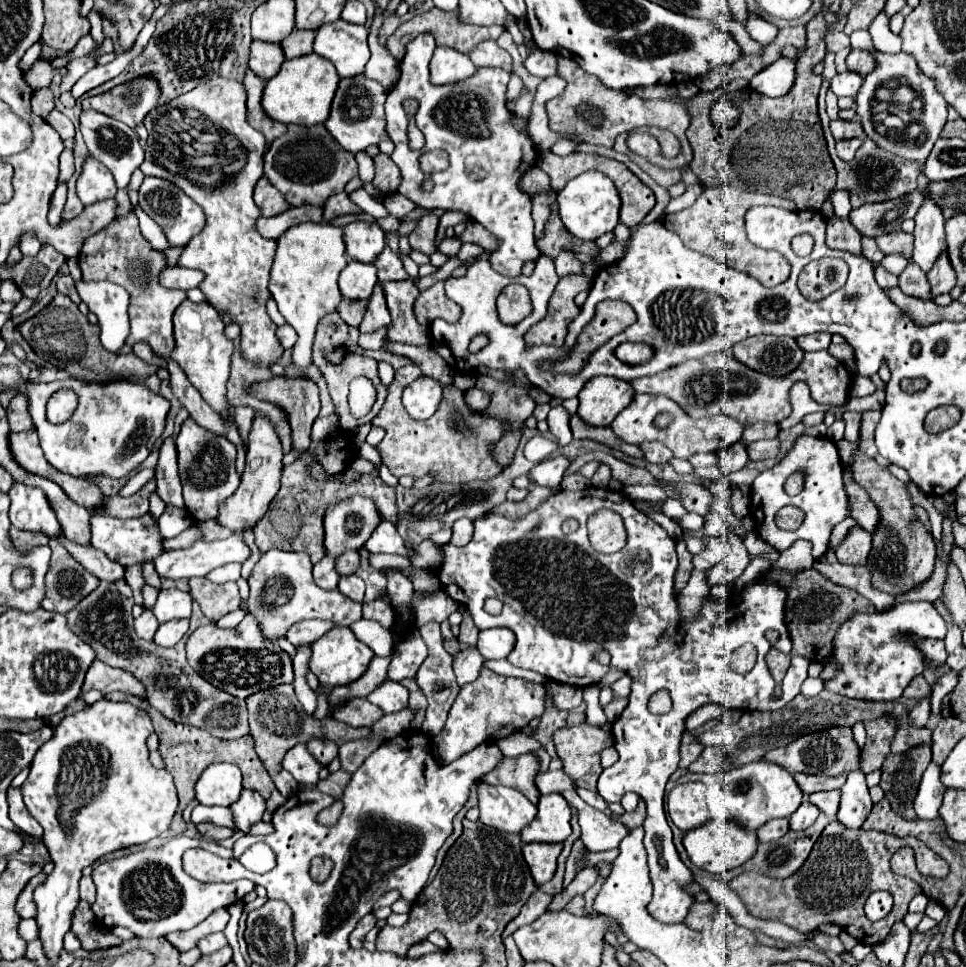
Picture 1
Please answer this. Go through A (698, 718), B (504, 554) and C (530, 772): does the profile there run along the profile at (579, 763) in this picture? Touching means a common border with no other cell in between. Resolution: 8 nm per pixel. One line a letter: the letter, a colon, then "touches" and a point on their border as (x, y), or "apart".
A: apart
B: touches (597, 779)
C: apart

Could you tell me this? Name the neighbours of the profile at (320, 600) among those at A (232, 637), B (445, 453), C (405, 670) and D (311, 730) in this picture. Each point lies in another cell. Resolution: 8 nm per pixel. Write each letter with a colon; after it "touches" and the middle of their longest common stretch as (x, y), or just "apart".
A: touches (259, 629)
B: apart
C: apart
D: apart

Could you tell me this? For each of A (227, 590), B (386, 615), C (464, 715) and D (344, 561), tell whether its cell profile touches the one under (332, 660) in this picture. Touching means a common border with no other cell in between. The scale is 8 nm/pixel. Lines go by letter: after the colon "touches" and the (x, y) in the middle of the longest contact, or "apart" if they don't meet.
A: apart
B: apart
C: apart
D: apart

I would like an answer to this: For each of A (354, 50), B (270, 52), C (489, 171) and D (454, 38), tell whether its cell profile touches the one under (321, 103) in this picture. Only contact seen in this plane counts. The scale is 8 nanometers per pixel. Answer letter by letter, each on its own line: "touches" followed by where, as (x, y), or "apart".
A: touches (329, 61)
B: touches (277, 71)
C: apart
D: apart

